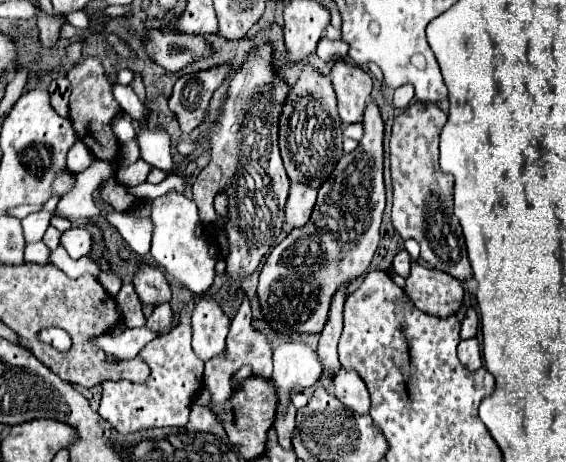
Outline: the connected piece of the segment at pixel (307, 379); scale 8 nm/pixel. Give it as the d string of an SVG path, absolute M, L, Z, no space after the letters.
M288 341L274 349L274 373L270 381L274 381L278 395L278 413L286 409L286 401L290 399L290 389L294 385L310 387L322 377L322 363L310 345L304 341Z

